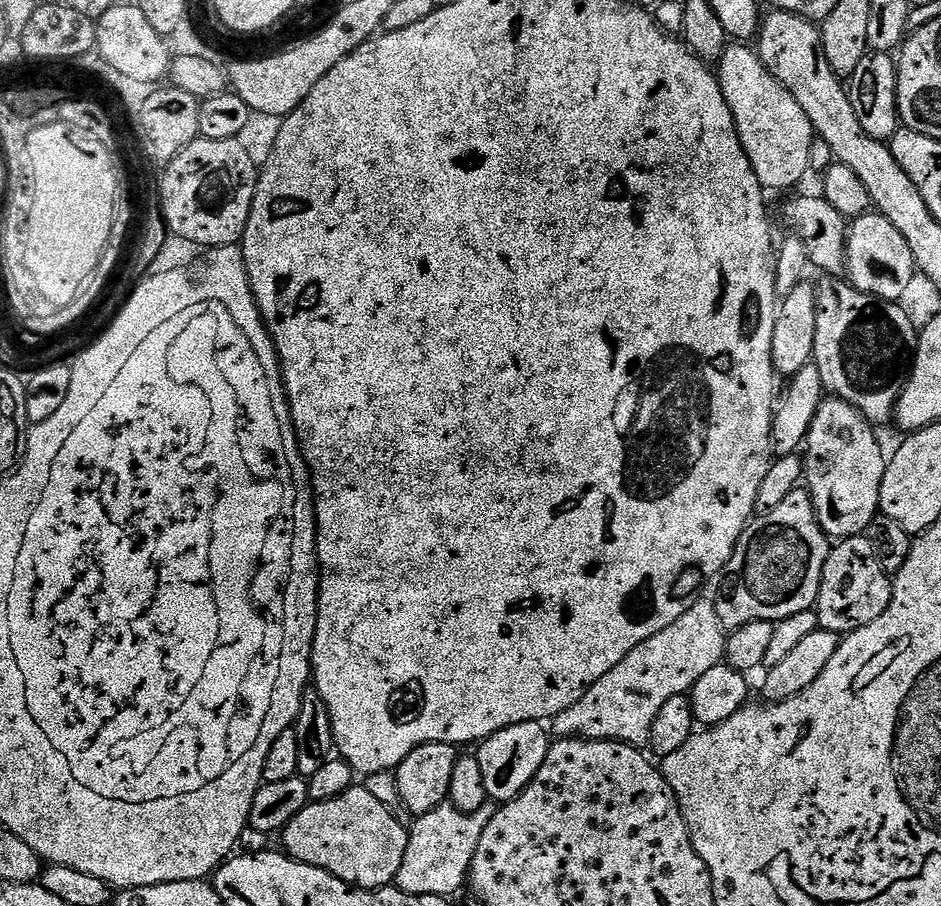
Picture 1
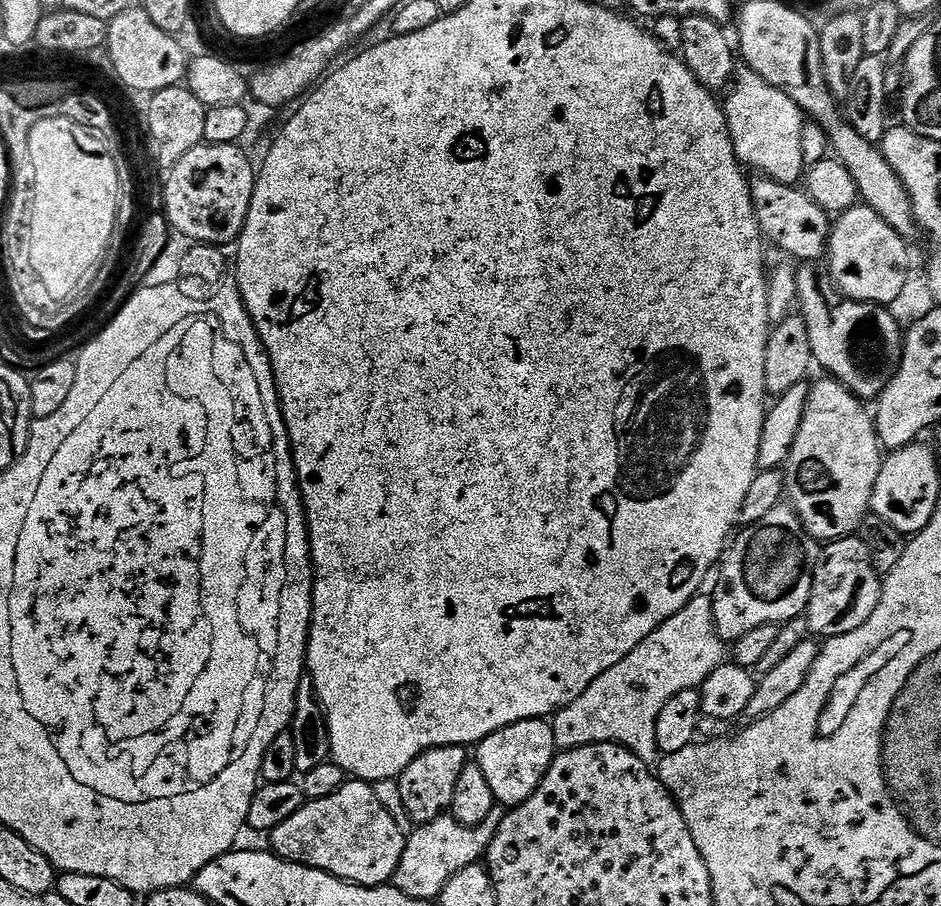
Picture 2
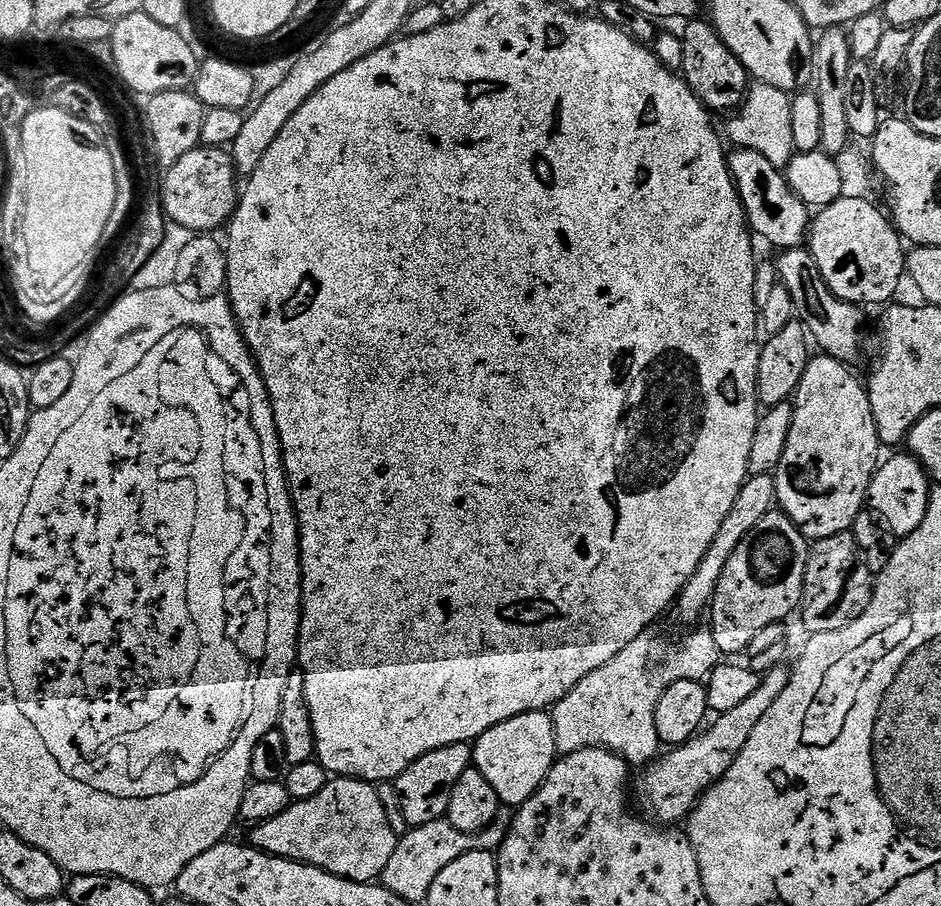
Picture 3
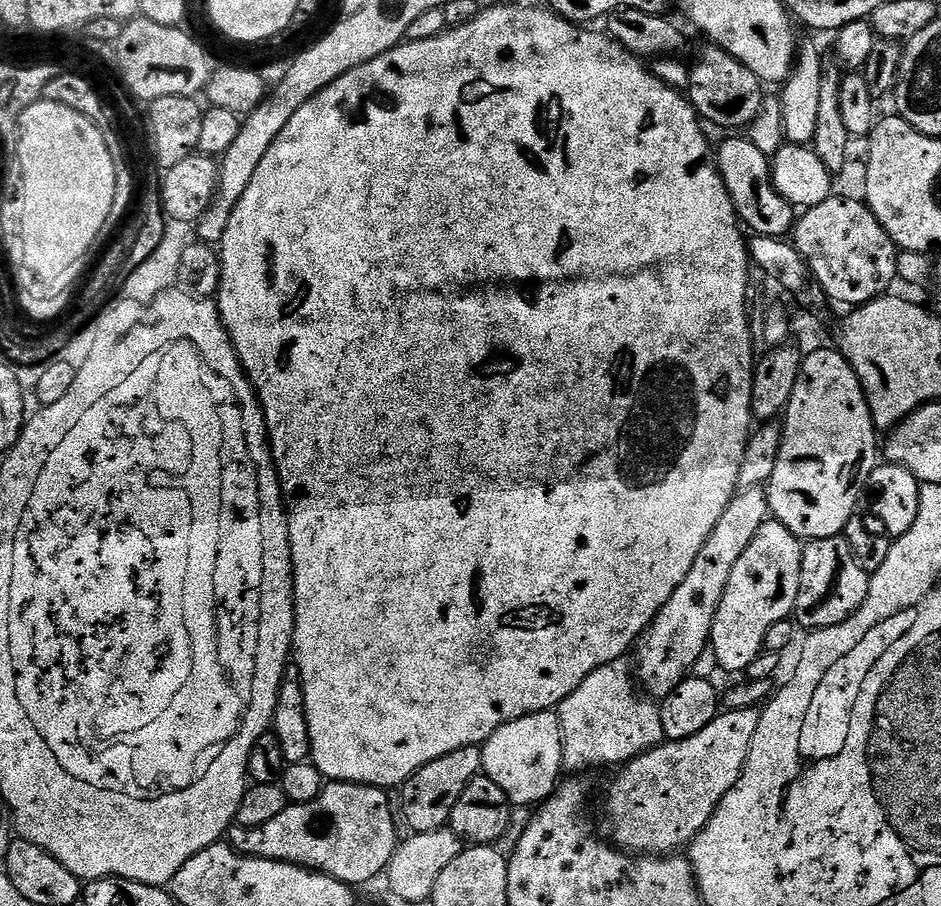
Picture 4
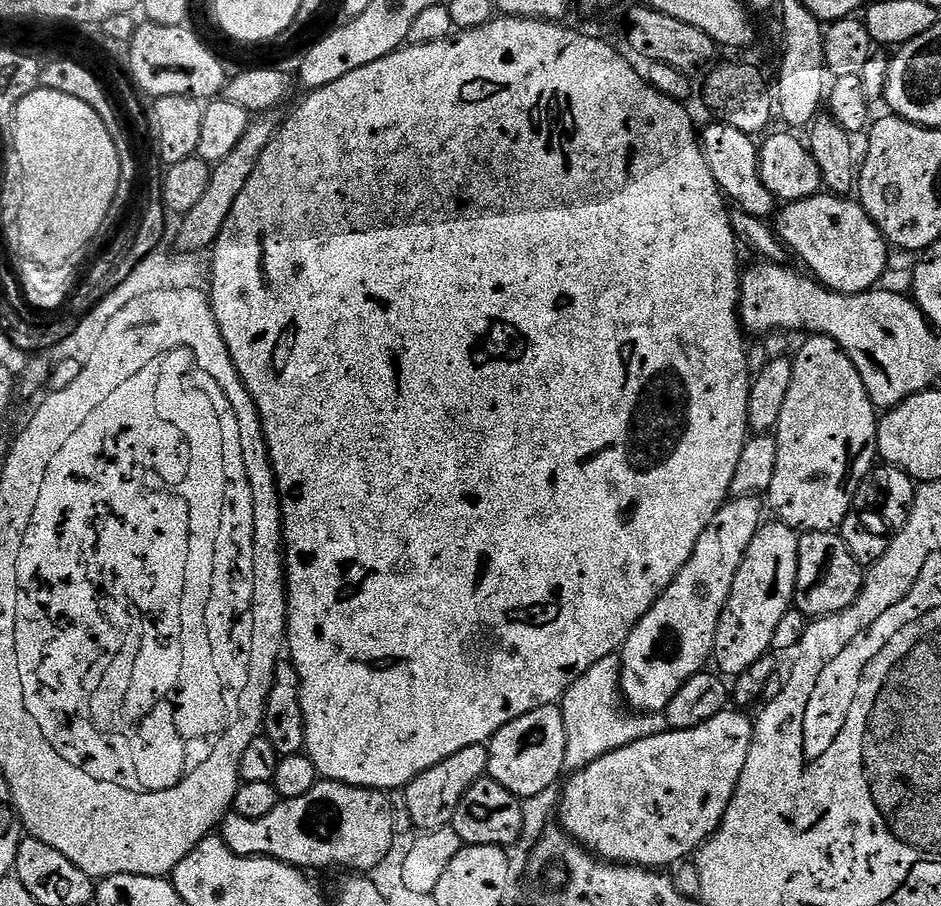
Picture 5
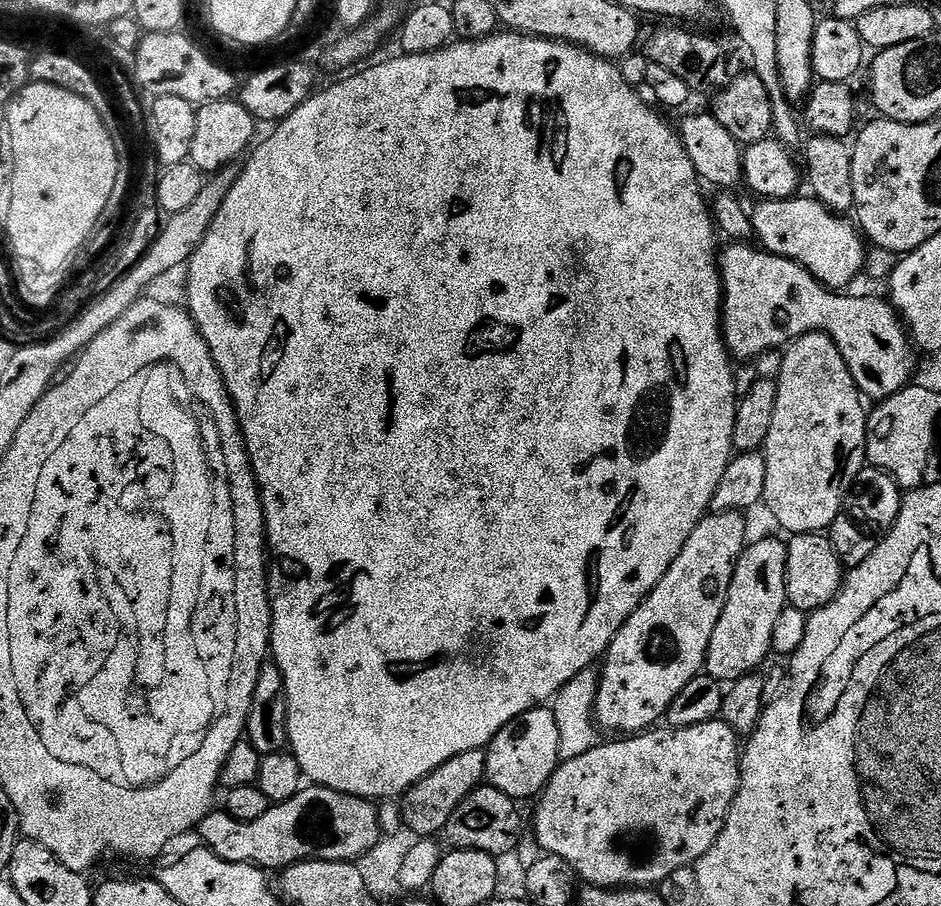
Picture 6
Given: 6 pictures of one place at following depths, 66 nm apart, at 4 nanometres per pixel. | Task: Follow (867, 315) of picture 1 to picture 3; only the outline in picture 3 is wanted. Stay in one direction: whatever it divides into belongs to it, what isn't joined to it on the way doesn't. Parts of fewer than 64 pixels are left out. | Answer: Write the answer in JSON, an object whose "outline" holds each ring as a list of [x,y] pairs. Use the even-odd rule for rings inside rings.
{"outline":[[[807,247],[789,248],[781,251],[776,260],[776,272],[780,275],[779,283],[789,291],[793,299],[795,315],[799,317],[808,335],[821,353],[833,356],[836,360],[853,362],[860,356],[860,347],[864,344],[864,312],[863,307],[847,304],[839,300],[826,286],[822,274],[818,270],[818,262],[814,262]]]}

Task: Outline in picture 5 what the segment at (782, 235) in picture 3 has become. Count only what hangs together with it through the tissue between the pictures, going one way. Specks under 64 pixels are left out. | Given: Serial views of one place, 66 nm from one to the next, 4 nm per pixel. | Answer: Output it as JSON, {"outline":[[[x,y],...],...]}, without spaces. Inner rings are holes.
{"outline":[[[712,122],[705,132],[701,131],[698,141],[705,166],[725,197],[733,205],[736,203],[736,208],[741,213],[767,221],[774,212],[774,198],[764,189],[764,183],[760,178],[760,153],[757,141],[742,134],[740,130],[734,130],[719,122]]]}

